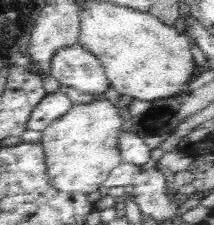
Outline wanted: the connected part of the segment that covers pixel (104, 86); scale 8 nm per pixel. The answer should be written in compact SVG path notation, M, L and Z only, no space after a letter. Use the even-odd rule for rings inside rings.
M78 45L61 49L52 63L53 76L66 87L77 89L80 93L93 95L93 97L103 97L110 89L111 81L105 74L105 69L96 60L96 57L88 55Z

